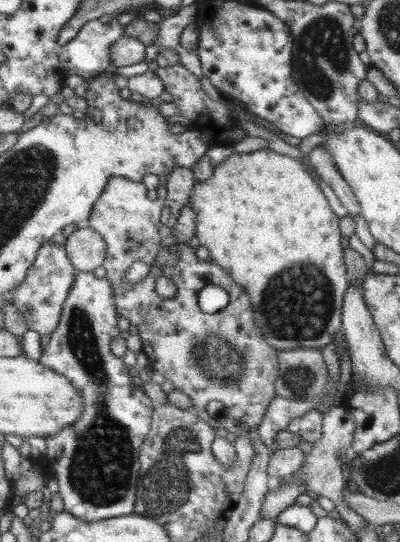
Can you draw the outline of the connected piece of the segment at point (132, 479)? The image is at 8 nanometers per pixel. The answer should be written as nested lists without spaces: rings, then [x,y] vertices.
[[[80,271],[64,306],[61,324],[39,360],[70,378],[84,398],[82,417],[58,435],[46,438],[47,453],[36,459],[35,466],[58,481],[65,511],[85,522],[137,513],[141,454],[152,432],[157,407],[137,385],[140,368],[128,366],[123,357],[112,352],[114,338],[125,335],[114,292],[108,278]]]

